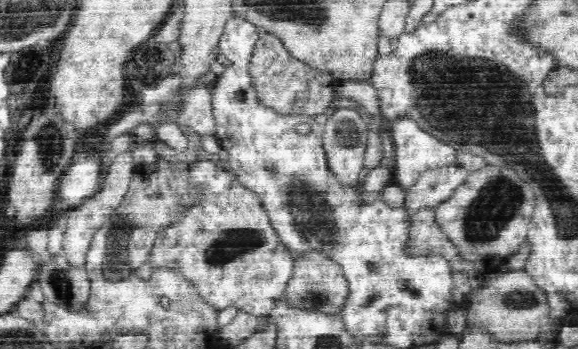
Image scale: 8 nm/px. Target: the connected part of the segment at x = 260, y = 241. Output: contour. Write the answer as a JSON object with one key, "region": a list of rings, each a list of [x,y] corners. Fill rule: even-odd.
{"region":[[[211,160],[197,161],[191,167],[191,178],[195,178],[194,186],[203,190],[203,202],[193,204],[183,218],[179,218],[179,226],[167,226],[155,240],[151,248],[151,268],[167,266],[171,270],[179,270],[187,274],[189,282],[199,286],[199,295],[207,298],[207,304],[217,310],[234,306],[238,311],[257,317],[267,317],[276,308],[277,300],[284,297],[287,284],[294,274],[294,256],[289,249],[279,241],[275,229],[271,226],[268,214],[261,208],[256,194],[245,189],[238,177],[232,171],[217,167]]]}

